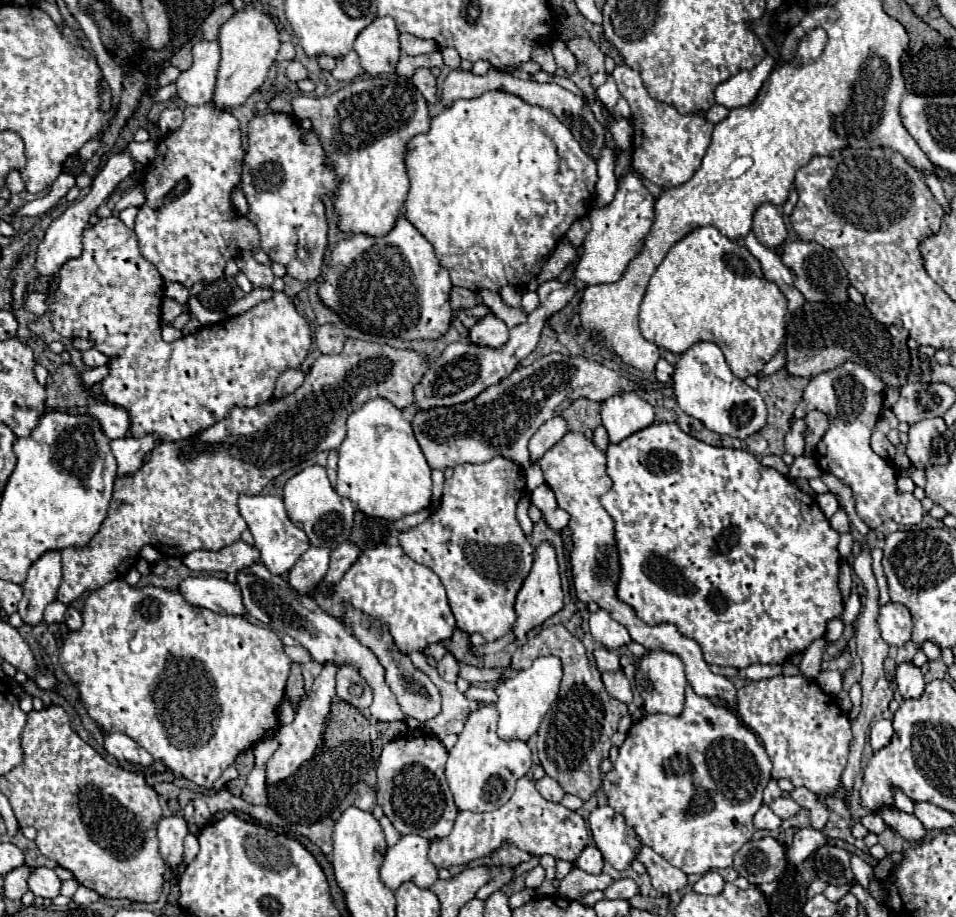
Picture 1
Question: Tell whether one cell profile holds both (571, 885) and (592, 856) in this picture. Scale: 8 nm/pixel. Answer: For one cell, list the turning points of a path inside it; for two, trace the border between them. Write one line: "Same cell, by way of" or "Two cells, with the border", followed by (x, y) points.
Two cells, with the border (574, 868), (582, 869), (583, 871), (590, 873), (591, 875), (600, 875), (603, 872)

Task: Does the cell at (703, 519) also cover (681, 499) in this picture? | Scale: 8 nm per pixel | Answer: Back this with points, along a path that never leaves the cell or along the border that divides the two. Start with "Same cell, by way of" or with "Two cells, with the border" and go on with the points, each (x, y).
Same cell, by way of (701, 513)

